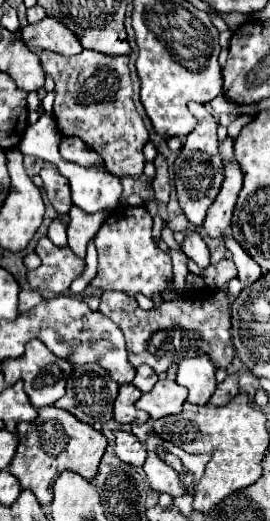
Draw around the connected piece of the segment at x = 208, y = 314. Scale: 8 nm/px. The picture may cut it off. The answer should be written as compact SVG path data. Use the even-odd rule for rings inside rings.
M107 290L101 294L99 310L109 316L125 334L129 360L137 368L149 364L157 374L167 372L167 368L177 362L177 344L179 342L179 360L191 358L195 354L207 354L215 368L229 368L235 348L231 342L231 304L225 290L193 290L191 296L163 300L151 310L143 310L137 300L129 294L117 290Z

